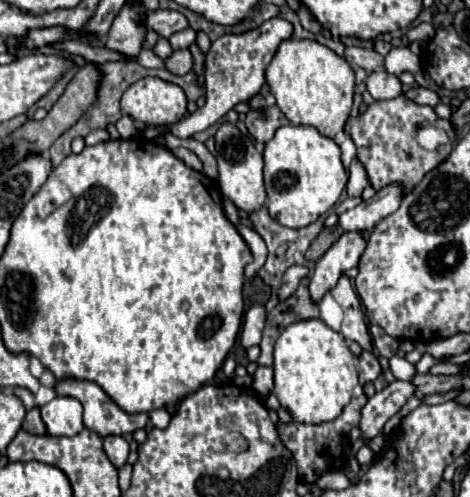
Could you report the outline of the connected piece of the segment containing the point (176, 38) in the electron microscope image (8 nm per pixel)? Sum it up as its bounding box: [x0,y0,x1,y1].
[168,28,196,50]

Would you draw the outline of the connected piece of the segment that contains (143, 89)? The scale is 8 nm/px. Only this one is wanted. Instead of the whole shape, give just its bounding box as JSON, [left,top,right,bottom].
[120,78,186,126]

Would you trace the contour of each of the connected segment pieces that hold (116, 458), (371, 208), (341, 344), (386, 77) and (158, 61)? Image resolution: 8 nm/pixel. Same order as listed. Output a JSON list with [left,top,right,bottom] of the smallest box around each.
[[104,436,130,468],[338,184,402,232],[274,318,358,424],[368,70,402,100],[137,49,165,68]]

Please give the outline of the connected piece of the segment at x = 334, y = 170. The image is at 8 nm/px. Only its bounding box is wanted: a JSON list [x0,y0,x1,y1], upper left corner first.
[264,126,348,228]

